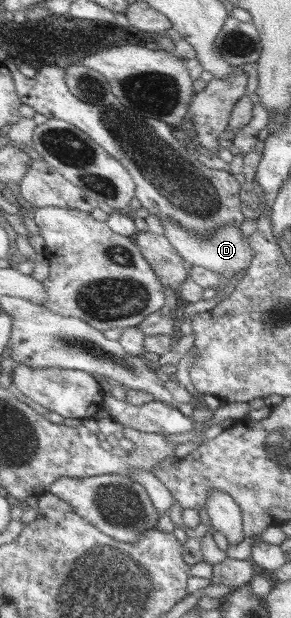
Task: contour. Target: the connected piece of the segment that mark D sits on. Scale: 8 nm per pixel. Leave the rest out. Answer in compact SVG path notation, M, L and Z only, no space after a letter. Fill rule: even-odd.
M159 218L159 221L160 225L164 228L164 238L172 244L174 250L179 252L180 257L188 266L202 266L204 270L210 270L210 272L214 272L214 274L220 276L220 287L216 289L217 295L215 298L206 301L200 300L195 304L183 304L184 314L182 322L184 322L184 320L188 320L188 318L191 317L193 318L196 314L211 310L220 302L218 296L224 291L232 278L234 278L237 273L241 271L246 272L248 270L248 266L252 264L252 258L254 258L254 251L252 251L252 247L250 247L250 237L242 236L240 228L232 225L224 225L224 227L216 229L210 237L200 239L200 237L192 235L190 231L186 231L184 227L180 227L178 223L174 223L174 220L171 220L171 218Z

